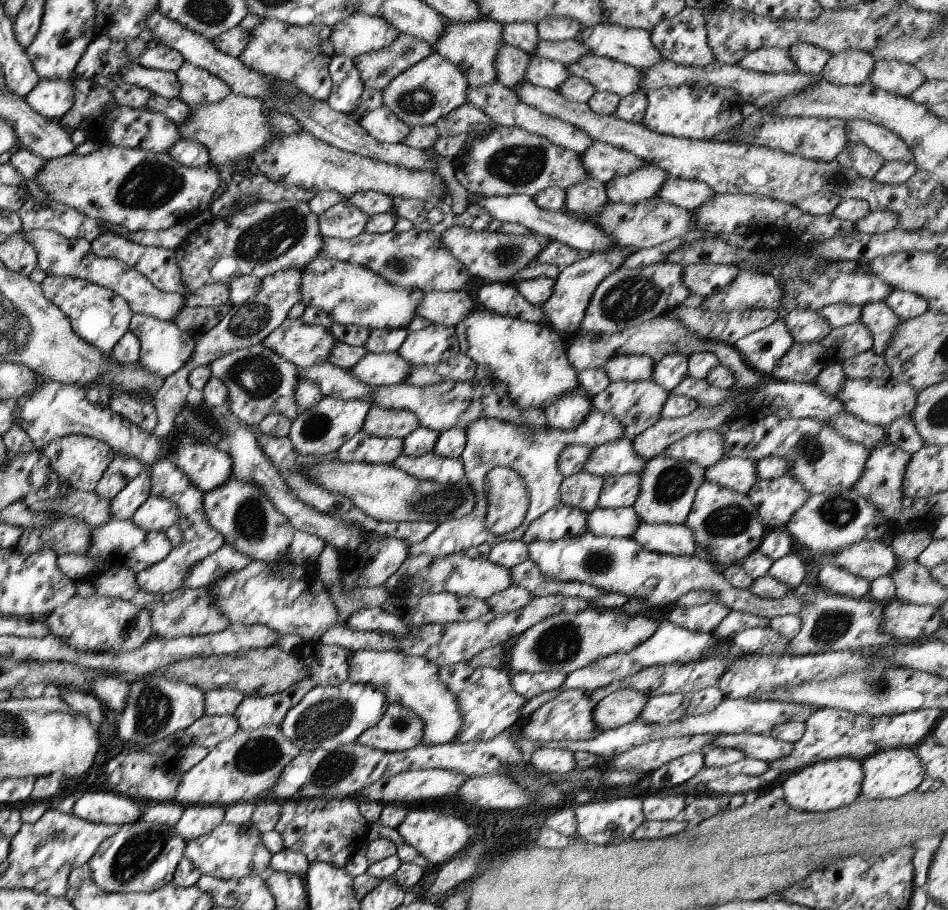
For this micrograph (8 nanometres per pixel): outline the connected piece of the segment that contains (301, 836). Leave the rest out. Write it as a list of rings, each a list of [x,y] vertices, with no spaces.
[[[302,798],[280,802],[279,820],[273,831],[277,831],[282,838],[283,847],[291,852],[300,852],[308,862],[324,862],[344,868],[347,860],[362,847],[367,834],[369,823],[361,816],[357,808],[358,800],[347,798]]]

